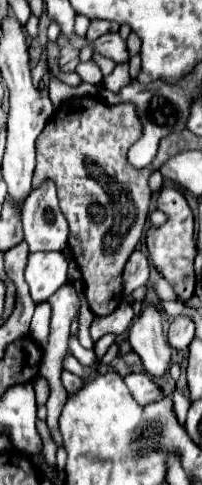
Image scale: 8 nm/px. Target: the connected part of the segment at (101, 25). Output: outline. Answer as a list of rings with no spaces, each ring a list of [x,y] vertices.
[[[91,20],[91,26],[87,30],[87,38],[95,40],[107,32],[117,32],[119,24],[117,22],[109,22],[109,20]]]

